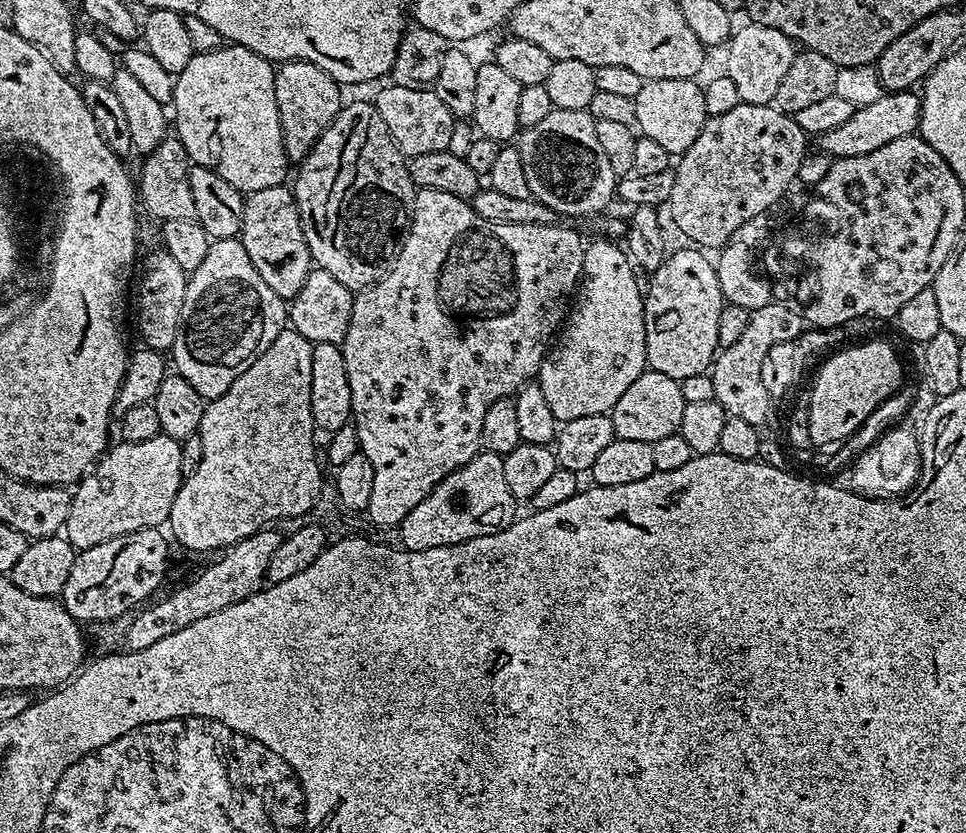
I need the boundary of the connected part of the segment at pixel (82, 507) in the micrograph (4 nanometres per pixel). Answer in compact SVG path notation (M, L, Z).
M163 434L147 442L113 443L95 468L75 485L76 493L71 493L62 532L73 548L83 550L134 530L160 528L182 483L180 445L181 441Z

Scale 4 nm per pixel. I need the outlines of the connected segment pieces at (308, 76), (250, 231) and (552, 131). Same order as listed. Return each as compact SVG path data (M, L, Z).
M289 60L275 69L274 102L278 102L278 118L284 139L284 152L289 161L299 162L318 142L318 138L330 126L341 110L341 85L330 78L318 66L305 60Z
M281 186L247 193L238 239L243 242L246 254L250 256L250 262L254 270L258 270L262 282L266 282L266 286L270 286L270 290L274 290L274 294L278 294L285 302L291 301L314 267L291 187Z
M553 108L538 126L519 133L518 147L532 196L561 217L592 216L617 195L618 178L614 170L610 170L610 161L598 142L596 119L586 110Z

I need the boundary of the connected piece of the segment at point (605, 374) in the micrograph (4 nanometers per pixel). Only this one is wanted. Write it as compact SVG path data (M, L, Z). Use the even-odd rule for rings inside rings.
M599 238L584 250L584 270L578 285L574 307L555 341L554 347L540 363L538 383L546 396L547 405L558 422L586 418L586 414L608 414L626 394L630 382L646 371L646 326L644 325L644 297L642 284L636 281L637 269L627 251L619 243Z

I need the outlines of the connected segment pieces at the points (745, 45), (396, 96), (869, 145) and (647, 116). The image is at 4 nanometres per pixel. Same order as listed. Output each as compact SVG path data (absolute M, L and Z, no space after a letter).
M744 22L733 31L727 45L728 68L726 74L738 89L738 98L746 104L771 104L778 82L786 74L790 62L796 57L794 42L782 30L770 26Z
M389 83L387 87L374 97L374 103L378 114L382 114L382 122L386 122L390 138L405 157L447 152L454 118L450 110L446 110L446 105L438 98L436 91L427 87L407 88L394 83Z
M885 91L878 102L870 102L870 106L862 106L853 110L850 118L838 126L838 130L819 133L819 151L837 160L854 158L862 154L870 154L870 150L878 150L878 146L886 146L890 142L898 142L898 138L913 135L920 126L920 97L915 91Z
M662 78L644 83L635 98L635 127L643 135L654 138L654 142L659 142L667 152L684 153L694 142L694 138L698 138L708 116L704 105L704 89L696 83L695 79L678 78Z

